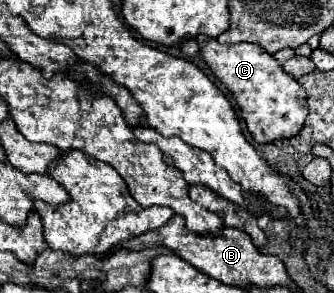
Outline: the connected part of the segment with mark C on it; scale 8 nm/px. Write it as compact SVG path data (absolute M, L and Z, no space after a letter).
M198 36L196 42L198 42L200 54L202 54L204 62L208 64L208 68L212 70L212 74L236 98L236 102L242 110L246 128L258 144L292 138L302 130L304 120L308 116L306 90L292 76L288 76L282 70L282 66L276 62L274 56L270 56L262 48L258 48L254 44L246 44L246 42L226 46L210 36Z

